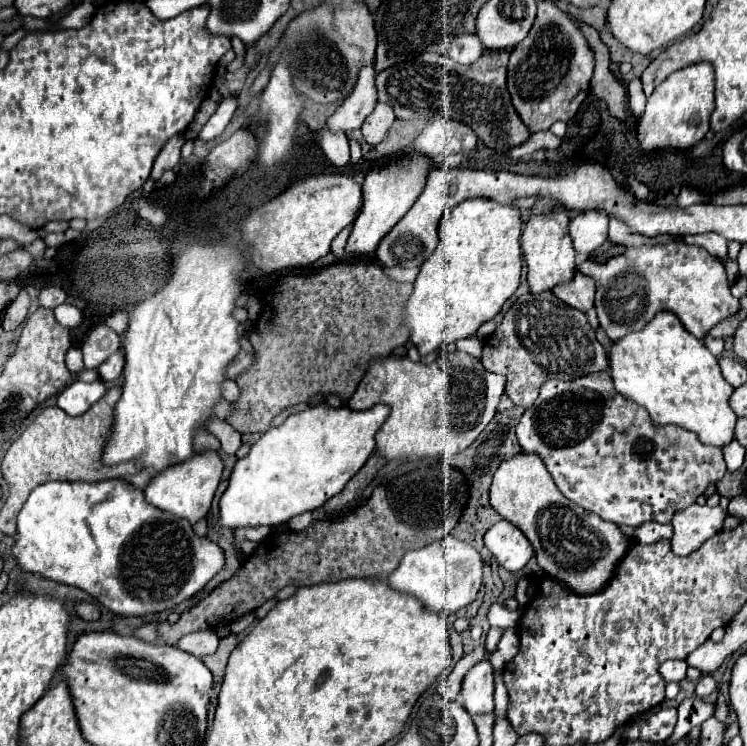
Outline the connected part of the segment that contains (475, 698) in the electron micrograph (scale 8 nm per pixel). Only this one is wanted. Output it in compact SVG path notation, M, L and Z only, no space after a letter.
M488 658L476 662L462 680L460 702L470 714L494 710L494 668Z

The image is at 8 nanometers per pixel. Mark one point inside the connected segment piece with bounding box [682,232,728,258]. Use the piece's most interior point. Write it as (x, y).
(716, 245)

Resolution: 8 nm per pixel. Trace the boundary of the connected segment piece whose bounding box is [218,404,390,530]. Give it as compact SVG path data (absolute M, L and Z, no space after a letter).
M318 404L288 416L284 424L264 432L252 444L248 456L236 462L230 484L220 498L218 524L230 530L280 526L298 514L324 506L328 498L344 490L348 480L372 456L374 436L388 412L390 408L384 404L362 412Z

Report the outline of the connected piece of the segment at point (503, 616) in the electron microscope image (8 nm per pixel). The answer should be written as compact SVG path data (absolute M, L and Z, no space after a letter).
M496 602L496 604L492 604L492 608L488 612L488 622L490 622L490 626L502 628L502 630L516 628L518 622L520 622L520 614L518 612L510 612L502 604Z

